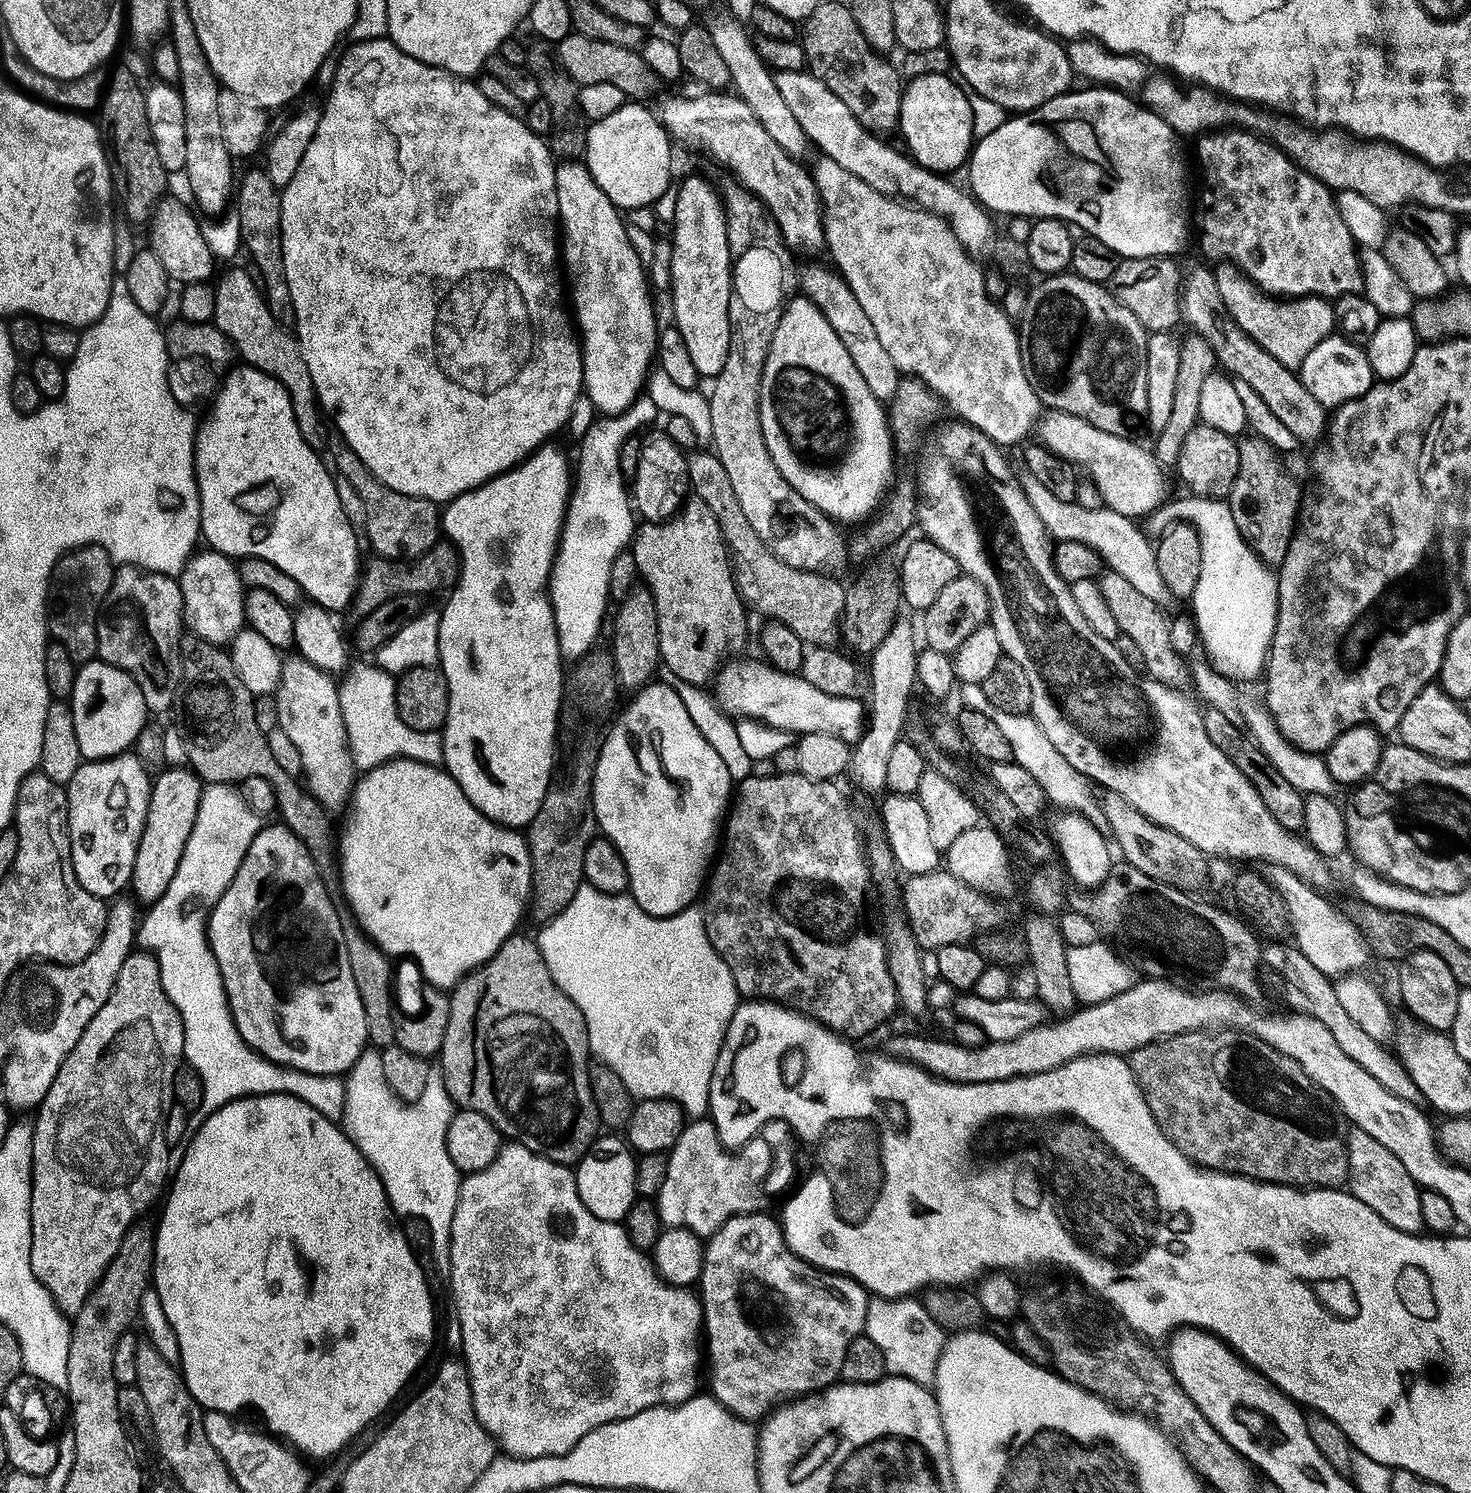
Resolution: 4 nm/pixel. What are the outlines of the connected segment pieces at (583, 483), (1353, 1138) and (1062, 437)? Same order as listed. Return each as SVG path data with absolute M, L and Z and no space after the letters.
M641 394L625 412L617 416L601 415L579 441L580 461L574 464L574 487L564 514L564 529L560 532L560 546L552 562L550 581L558 646L565 661L575 662L593 651L595 644L592 643L604 624L604 611L610 606L611 567L620 552L631 545L638 527L630 488L619 469L620 448L624 440L636 432L635 428L650 423L657 416L654 402L648 395Z
M1353 1127L1351 1131L1352 1133L1349 1131L1346 1136L1348 1146L1347 1191L1351 1192L1354 1198L1358 1198L1358 1202L1366 1202L1366 1206L1370 1206L1370 1210L1374 1210L1378 1218L1390 1222L1394 1230L1423 1233L1425 1227L1422 1222L1420 1185L1414 1182L1414 1178L1410 1178L1410 1174L1406 1174L1406 1166L1402 1166L1402 1162L1398 1162L1398 1158L1394 1158L1394 1154L1390 1154L1390 1150L1382 1146L1382 1142L1378 1142L1361 1128Z
M1053 411L1043 417L1038 426L1039 432L1039 439L1045 448L1067 460L1087 479L1092 480L1101 495L1103 507L1123 516L1144 518L1163 504L1169 495L1164 485L1165 469L1149 449L1147 452L1142 445L1135 444L1135 439L1106 434L1106 430L1090 426L1090 422L1074 418L1074 414Z

